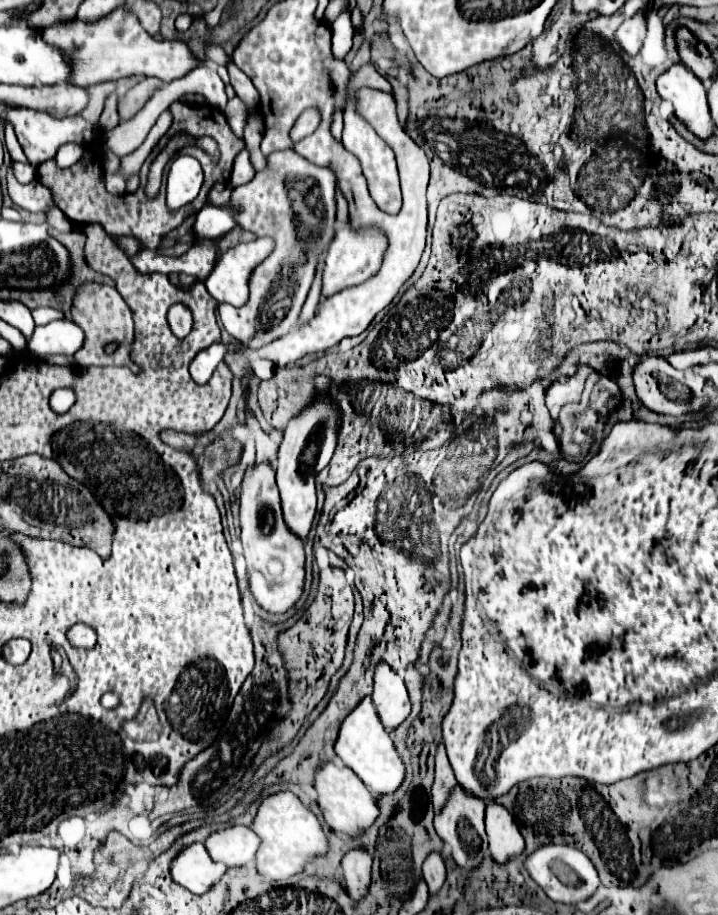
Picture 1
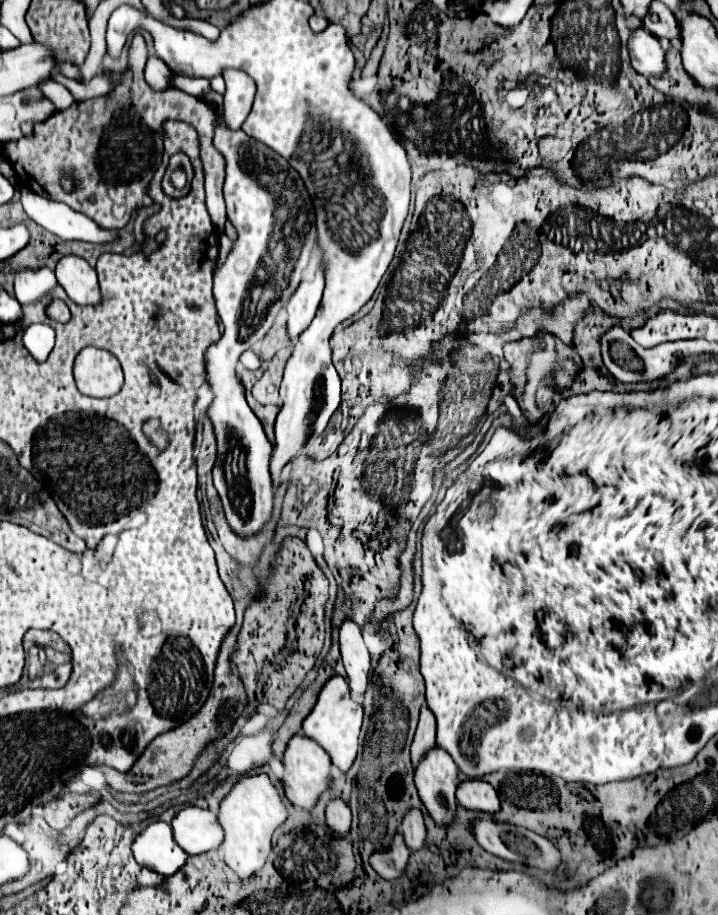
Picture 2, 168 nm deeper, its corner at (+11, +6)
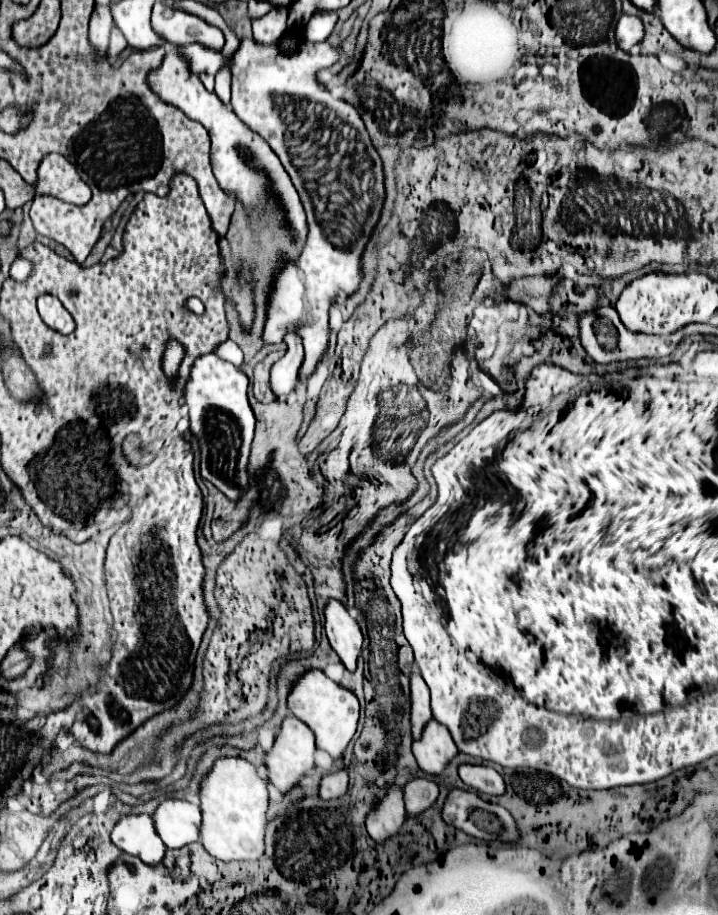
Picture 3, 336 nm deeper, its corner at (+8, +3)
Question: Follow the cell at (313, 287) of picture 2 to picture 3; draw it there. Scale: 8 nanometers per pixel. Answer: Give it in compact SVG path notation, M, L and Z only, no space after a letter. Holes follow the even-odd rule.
M286 333L284 343L288 345L286 355L274 365L272 369L272 377L270 377L270 385L272 391L276 393L276 397L288 395L290 391L294 391L296 387L296 379L298 379L298 369L302 363L302 339L296 333Z

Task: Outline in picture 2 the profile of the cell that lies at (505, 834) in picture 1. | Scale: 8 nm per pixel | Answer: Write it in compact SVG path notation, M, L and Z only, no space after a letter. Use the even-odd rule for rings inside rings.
M463 780L457 786L457 802L469 810L483 810L483 812L497 812L499 810L499 796L497 790L485 780Z

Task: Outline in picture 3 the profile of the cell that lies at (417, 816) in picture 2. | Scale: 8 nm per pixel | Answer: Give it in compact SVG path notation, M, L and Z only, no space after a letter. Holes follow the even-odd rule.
M414 779L404 787L404 805L408 815L424 813L438 797L438 787L428 779Z

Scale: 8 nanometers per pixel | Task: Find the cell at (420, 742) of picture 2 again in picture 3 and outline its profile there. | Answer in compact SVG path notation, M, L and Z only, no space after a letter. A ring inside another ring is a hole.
M412 673L412 735L418 741L426 723L432 721L430 711L430 693L424 679L418 673Z

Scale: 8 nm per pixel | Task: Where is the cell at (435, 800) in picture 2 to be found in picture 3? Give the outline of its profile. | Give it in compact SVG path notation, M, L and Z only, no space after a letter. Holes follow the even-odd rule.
M428 723L420 741L412 745L418 767L428 775L440 775L448 763L458 755L458 749L448 733L448 729L440 723Z

